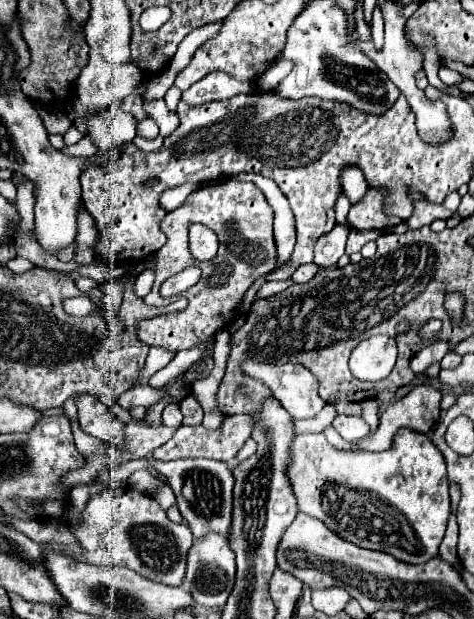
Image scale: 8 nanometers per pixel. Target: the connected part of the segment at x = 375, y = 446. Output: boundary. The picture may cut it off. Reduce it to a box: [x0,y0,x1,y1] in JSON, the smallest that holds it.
[327,383,441,451]

